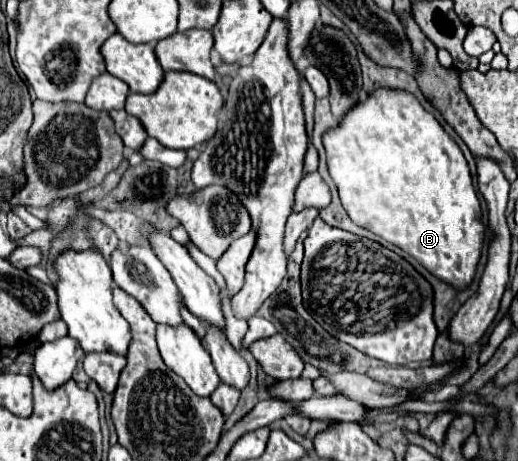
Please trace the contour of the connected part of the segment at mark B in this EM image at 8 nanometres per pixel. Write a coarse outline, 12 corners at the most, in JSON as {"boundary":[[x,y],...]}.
{"boundary":[[411,92],[323,134],[355,224],[455,288],[485,228],[457,142]]}

